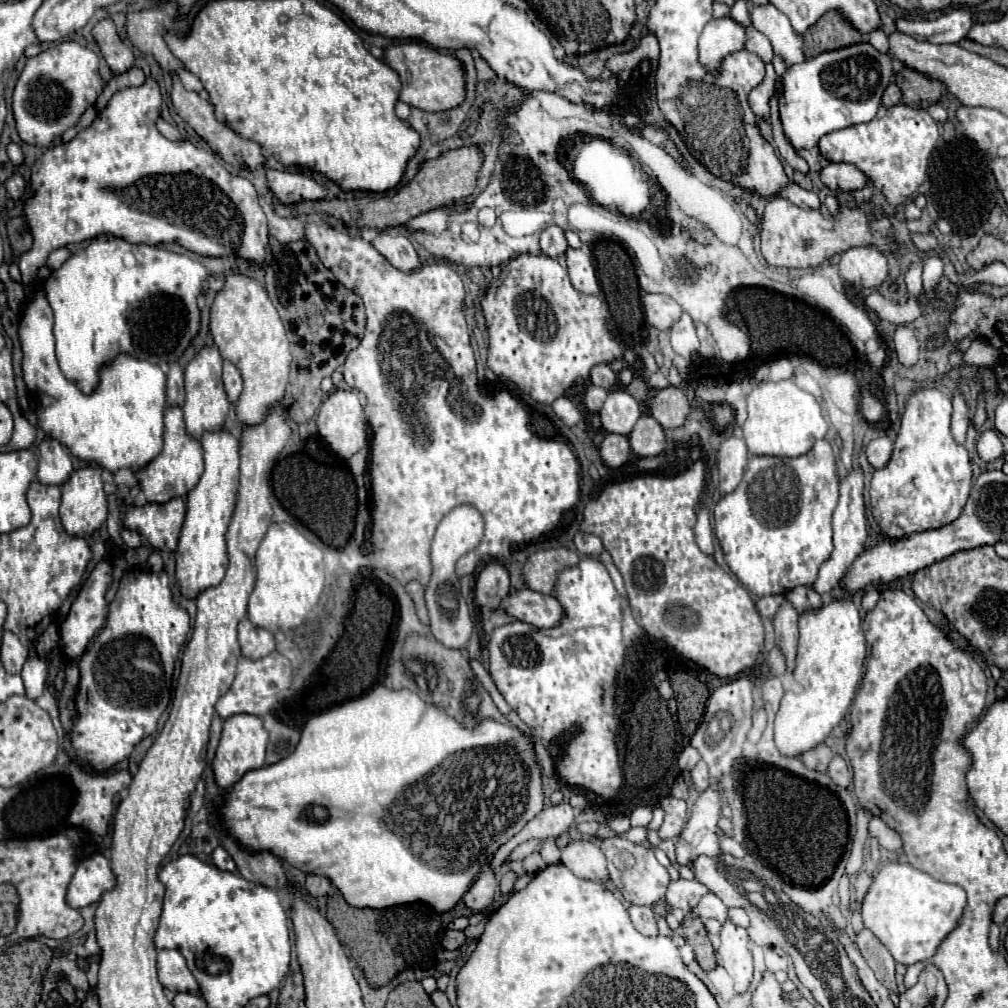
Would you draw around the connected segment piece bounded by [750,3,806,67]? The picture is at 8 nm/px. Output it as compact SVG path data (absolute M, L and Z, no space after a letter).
M772 3L754 7L750 17L752 25L770 39L774 47L774 55L782 57L786 67L794 63L802 63L806 59L802 49L804 45L802 35L792 29L788 17L782 11L778 11Z

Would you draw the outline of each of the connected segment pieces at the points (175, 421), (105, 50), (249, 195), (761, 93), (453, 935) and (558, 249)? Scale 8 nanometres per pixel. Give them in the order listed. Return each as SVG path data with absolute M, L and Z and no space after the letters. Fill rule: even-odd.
M168 407L164 415L164 447L160 455L150 461L142 471L136 473L136 477L142 483L142 491L150 503L166 503L174 497L184 497L188 491L198 483L204 469L204 457L202 457L202 445L200 441L188 437L184 429L184 417L182 409Z
M112 19L100 21L92 33L114 75L122 75L134 65L136 57L134 57L132 49L128 45L124 45L124 41L118 37Z
M148 77L144 85L140 87L130 87L130 89L122 89L118 91L110 103L106 105L106 109L94 119L94 123L84 129L82 133L78 133L72 141L68 143L58 143L54 147L50 147L32 167L32 189L34 189L34 197L26 201L26 207L24 207L24 213L26 213L26 223L30 225L32 229L32 237L34 237L34 243L30 247L30 251L26 251L20 261L18 261L18 267L22 271L22 281L24 283L30 283L38 269L46 263L48 255L58 249L58 247L64 247L68 243L82 243L82 241L90 241L98 235L114 235L114 237L120 237L124 241L130 241L130 243L146 243L146 245L158 245L158 243L178 243L182 245L184 249L192 251L192 253L198 253L202 257L240 257L240 259L246 259L246 261L252 261L256 265L262 267L264 263L264 257L266 257L266 245L268 245L268 229L266 229L266 215L264 211L260 209L258 205L258 195L256 195L256 189L254 185L244 179L244 177L238 177L238 175L232 175L228 173L220 163L218 159L214 157L214 153L210 151L204 151L204 149L198 149L194 147L190 141L168 141L166 137L160 135L160 131L156 129L156 121L160 119L160 111L162 111L162 93L160 93L160 87L158 87L158 81L154 77ZM68 221L74 221L76 223L76 231L70 233L66 229Z
M768 63L768 65L766 65L766 75L764 75L762 83L760 83L758 87L754 87L754 89L750 91L750 97L748 97L750 107L752 107L754 113L756 113L758 117L762 117L762 119L768 119L768 117L770 117L768 101L770 101L770 97L772 97L774 91L776 91L774 81L776 81L774 67L772 67L772 63Z
M452 929L446 933L446 937L444 937L444 941L442 941L442 945L444 945L446 949L460 949L464 943L466 943L464 931L452 931Z
M556 225L544 229L540 233L540 247L542 247L542 253L548 255L548 257L560 257L560 255L564 255L566 249L568 249L564 231L560 227L556 227Z

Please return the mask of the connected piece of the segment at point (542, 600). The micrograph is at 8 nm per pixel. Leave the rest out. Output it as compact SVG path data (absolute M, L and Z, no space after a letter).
M532 589L514 591L506 597L506 601L502 601L502 609L518 621L530 623L538 629L556 627L564 617L564 607L554 595L536 593Z

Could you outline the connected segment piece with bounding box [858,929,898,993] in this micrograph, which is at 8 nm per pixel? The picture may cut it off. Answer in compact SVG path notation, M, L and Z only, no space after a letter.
M868 929L858 933L858 949L860 949L862 957L868 961L868 965L872 967L878 981L886 989L898 993L896 979L894 979L894 959L890 955L890 951Z

